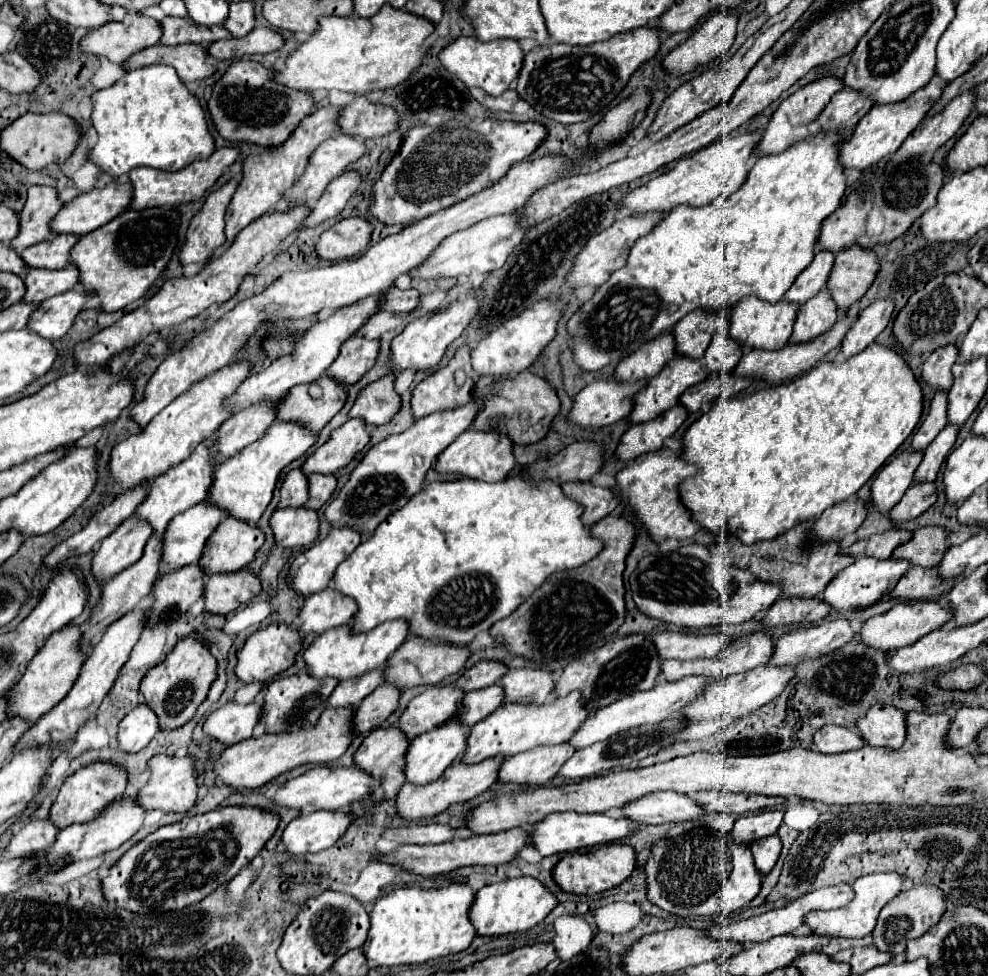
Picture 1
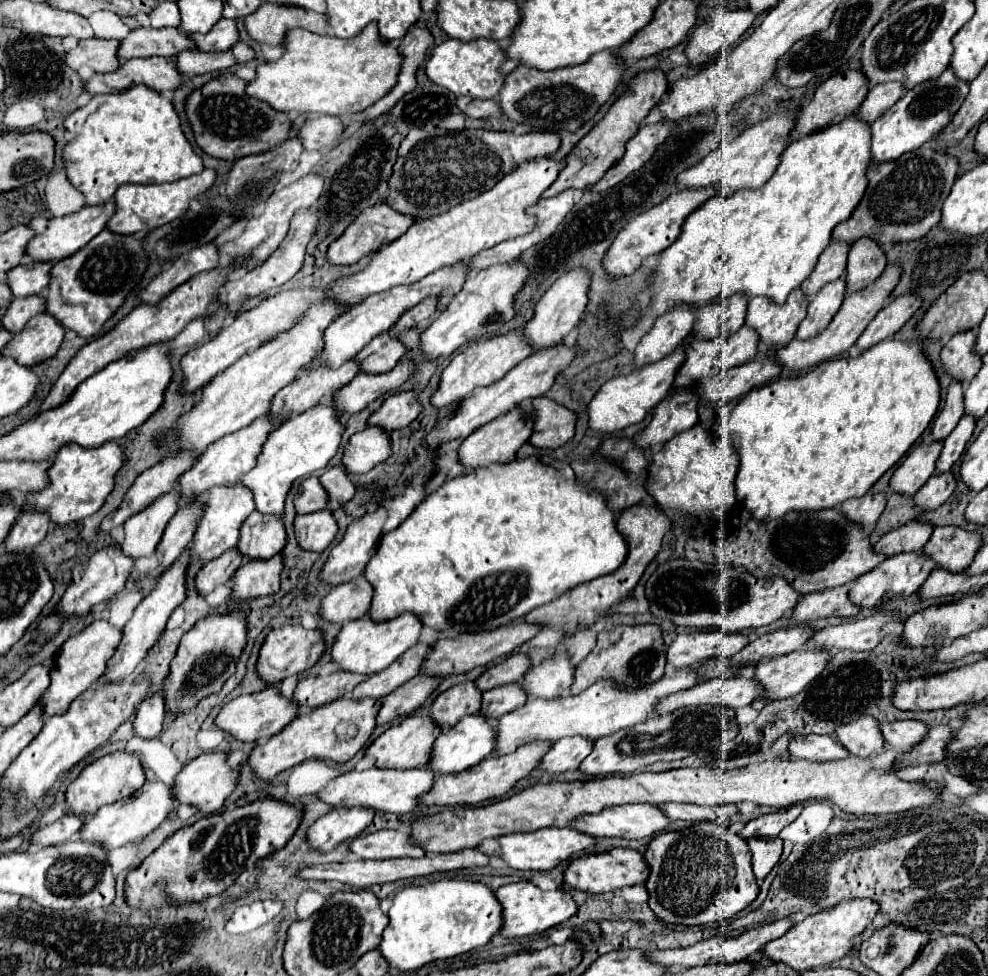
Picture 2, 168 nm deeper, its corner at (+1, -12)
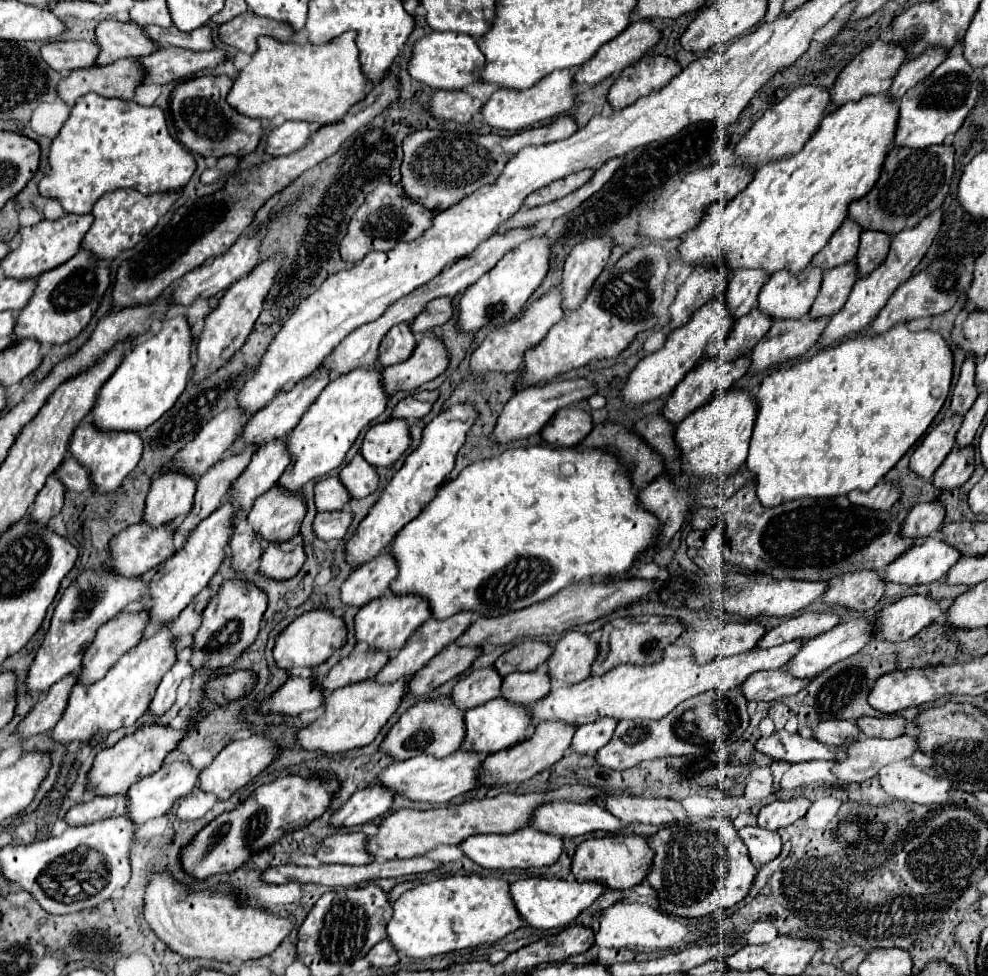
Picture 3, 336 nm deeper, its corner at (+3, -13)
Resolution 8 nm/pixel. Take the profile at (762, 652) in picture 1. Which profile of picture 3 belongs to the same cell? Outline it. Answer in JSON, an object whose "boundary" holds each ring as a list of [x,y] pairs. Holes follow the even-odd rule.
{"boundary":[[[806,612],[806,614],[800,614],[798,618],[790,618],[790,620],[782,622],[780,626],[768,630],[754,648],[768,650],[768,648],[780,646],[784,642],[808,640],[808,638],[814,638],[814,636],[834,628],[838,622],[840,622],[840,618],[832,612]]]}

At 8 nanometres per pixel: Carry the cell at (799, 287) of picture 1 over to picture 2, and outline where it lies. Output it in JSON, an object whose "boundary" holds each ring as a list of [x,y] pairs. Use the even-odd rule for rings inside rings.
{"boundary":[[[832,241],[822,253],[820,259],[816,263],[816,269],[812,271],[812,275],[800,285],[804,289],[804,293],[808,293],[810,297],[814,293],[818,293],[826,283],[836,281],[838,277],[844,275],[846,271],[846,259],[848,259],[848,251],[850,245],[846,241]]]}

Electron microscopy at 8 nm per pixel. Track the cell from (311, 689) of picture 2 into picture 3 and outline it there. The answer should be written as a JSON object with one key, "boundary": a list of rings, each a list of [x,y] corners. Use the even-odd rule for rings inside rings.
{"boundary":[[[352,652],[350,656],[342,658],[320,682],[320,688],[324,692],[332,692],[340,686],[374,680],[374,676],[382,670],[382,666],[388,662],[386,654],[366,654],[364,652]]]}

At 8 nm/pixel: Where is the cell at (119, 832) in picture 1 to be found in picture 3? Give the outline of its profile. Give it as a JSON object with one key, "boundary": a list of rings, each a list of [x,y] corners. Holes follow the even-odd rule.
{"boundary":[[[174,762],[170,766],[162,766],[158,772],[142,778],[140,782],[136,782],[134,786],[130,786],[130,790],[126,792],[126,800],[128,800],[128,810],[124,814],[124,818],[128,818],[134,828],[142,828],[148,820],[152,818],[158,818],[158,816],[164,816],[168,814],[168,810],[172,808],[172,804],[178,800],[178,798],[184,798],[192,792],[192,788],[196,786],[196,778],[198,778],[198,772],[190,766],[190,764],[182,764],[182,762]]]}

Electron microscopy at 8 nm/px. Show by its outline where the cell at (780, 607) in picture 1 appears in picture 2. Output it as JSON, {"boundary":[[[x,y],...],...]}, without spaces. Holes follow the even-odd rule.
{"boundary":[[[848,585],[840,589],[824,589],[816,593],[808,593],[796,605],[792,617],[796,623],[810,623],[820,617],[854,617],[860,613],[856,605],[852,605],[848,597]]]}

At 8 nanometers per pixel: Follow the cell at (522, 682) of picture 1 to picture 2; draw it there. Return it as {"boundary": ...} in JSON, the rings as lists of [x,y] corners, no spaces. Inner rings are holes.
{"boundary":[[[568,651],[554,653],[552,659],[542,661],[524,675],[524,689],[530,697],[556,699],[570,695],[570,685],[574,681],[574,665]]]}

